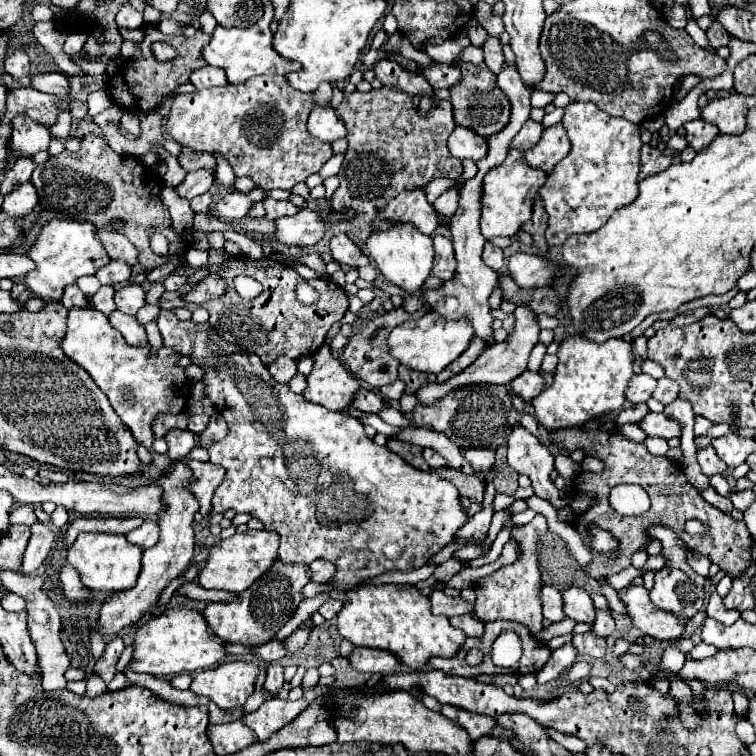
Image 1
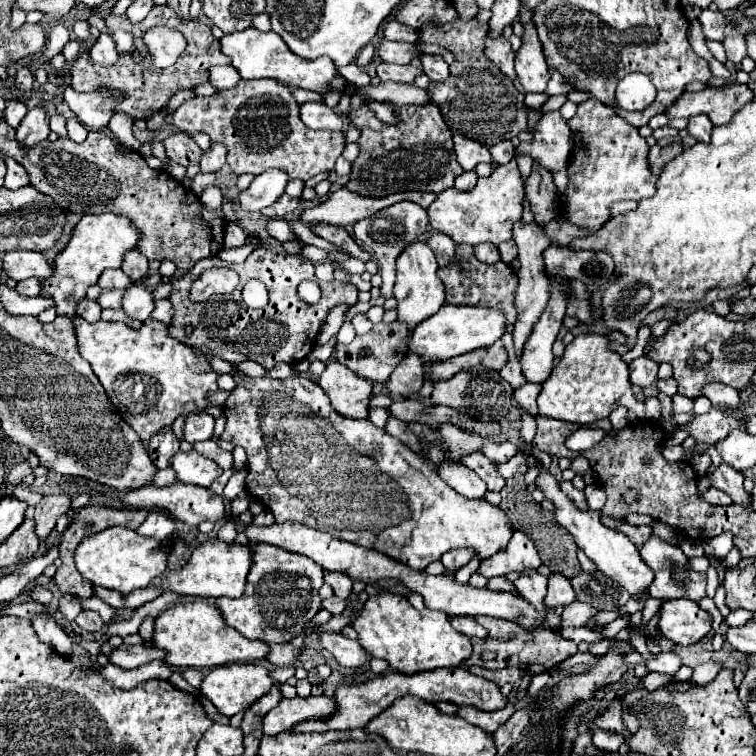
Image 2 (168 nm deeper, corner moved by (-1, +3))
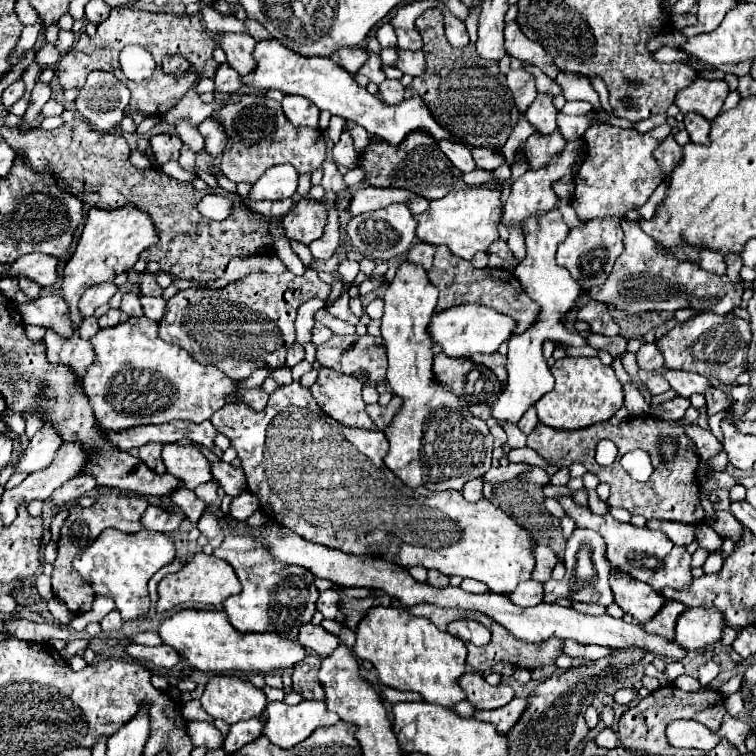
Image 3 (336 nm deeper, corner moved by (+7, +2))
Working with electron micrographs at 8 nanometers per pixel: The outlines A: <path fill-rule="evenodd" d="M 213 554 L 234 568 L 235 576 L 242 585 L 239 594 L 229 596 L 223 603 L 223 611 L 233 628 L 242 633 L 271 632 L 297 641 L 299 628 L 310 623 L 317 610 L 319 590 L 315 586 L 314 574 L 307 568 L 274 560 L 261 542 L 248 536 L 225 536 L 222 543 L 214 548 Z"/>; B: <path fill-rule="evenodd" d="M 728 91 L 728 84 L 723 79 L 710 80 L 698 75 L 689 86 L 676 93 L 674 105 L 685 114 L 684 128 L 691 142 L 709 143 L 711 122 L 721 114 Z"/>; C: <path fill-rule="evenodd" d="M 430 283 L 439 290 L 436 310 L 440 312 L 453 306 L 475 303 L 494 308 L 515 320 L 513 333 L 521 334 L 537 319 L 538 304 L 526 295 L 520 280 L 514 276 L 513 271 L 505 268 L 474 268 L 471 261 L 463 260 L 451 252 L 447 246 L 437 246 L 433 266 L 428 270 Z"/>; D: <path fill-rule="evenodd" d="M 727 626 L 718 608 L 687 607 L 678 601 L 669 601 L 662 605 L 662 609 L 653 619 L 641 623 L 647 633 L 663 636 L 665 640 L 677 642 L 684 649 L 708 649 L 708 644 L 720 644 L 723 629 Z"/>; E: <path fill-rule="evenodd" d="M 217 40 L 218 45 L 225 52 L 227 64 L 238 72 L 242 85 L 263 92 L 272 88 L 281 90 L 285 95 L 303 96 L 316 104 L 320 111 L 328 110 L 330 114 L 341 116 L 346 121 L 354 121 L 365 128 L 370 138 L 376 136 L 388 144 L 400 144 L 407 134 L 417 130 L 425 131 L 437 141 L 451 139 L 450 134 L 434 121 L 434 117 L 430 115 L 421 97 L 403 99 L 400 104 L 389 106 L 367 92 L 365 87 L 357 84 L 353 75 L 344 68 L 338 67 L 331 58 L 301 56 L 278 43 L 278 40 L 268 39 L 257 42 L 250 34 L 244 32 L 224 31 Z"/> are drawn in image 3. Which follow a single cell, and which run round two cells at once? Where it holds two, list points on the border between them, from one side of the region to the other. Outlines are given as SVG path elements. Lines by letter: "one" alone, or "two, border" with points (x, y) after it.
A: one
B: two, border (685, 115), (689, 112), (697, 112), (710, 122)
C: one
D: two, border (687, 607), (676, 619), (673, 640)
E: two, border (257, 42), (252, 51), (255, 66), (247, 74), (239, 75)

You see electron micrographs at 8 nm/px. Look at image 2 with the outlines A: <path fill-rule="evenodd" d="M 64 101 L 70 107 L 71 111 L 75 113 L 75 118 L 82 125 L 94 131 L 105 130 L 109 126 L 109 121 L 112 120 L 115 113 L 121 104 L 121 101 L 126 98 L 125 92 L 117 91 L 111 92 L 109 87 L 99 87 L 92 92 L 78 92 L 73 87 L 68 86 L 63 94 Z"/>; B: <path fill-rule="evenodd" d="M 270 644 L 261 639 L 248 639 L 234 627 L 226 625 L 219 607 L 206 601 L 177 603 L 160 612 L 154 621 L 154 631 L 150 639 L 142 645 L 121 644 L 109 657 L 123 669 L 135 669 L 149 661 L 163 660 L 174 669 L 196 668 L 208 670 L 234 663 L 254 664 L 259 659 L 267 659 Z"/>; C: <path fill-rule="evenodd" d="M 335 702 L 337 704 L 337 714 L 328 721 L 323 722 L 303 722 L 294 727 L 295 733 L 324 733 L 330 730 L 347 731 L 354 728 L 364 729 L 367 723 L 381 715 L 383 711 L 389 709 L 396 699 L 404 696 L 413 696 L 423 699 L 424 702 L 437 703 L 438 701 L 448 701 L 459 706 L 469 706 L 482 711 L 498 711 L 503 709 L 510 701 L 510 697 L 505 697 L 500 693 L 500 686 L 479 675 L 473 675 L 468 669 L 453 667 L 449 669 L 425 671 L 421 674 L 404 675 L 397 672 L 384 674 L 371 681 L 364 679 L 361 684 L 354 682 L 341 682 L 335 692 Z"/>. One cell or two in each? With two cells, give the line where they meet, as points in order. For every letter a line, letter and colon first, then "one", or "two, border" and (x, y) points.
A: one
B: two, border (149, 639), (153, 644), (166, 651), (164, 660)
C: one

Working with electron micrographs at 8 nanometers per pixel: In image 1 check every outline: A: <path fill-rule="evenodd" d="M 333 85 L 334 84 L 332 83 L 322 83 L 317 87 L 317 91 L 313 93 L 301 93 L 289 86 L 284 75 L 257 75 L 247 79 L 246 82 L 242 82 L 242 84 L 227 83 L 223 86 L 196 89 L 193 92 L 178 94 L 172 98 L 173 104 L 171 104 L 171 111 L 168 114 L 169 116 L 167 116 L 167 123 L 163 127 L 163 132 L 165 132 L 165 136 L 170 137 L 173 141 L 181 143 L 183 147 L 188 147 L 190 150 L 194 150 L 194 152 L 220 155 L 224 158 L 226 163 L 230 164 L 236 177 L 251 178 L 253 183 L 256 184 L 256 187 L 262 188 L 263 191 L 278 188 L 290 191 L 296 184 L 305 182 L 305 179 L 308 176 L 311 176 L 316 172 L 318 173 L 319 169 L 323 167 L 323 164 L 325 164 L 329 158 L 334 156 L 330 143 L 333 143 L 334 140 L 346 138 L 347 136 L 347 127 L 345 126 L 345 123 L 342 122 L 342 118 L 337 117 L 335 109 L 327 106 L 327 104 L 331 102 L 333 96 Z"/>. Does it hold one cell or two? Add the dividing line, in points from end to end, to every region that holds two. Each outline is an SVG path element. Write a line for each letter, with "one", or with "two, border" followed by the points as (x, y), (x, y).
A: two, border (326, 105), (316, 106), (308, 114), (306, 129), (318, 140), (329, 143)

